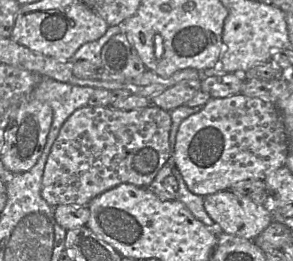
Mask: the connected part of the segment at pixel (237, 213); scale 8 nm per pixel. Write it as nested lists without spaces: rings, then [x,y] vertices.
[[[229,190],[205,196],[204,208],[223,232],[252,241],[274,221],[263,205]]]

